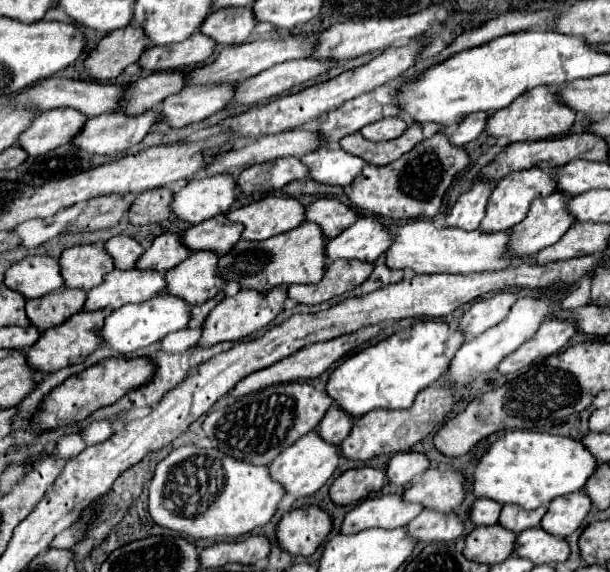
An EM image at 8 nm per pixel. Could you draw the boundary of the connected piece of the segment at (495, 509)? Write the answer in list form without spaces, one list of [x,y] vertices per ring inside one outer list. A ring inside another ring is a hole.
[[[478,498],[474,504],[472,504],[472,510],[470,510],[470,518],[476,526],[490,526],[490,524],[496,524],[498,522],[498,516],[500,516],[500,510],[502,510],[502,504],[490,500],[490,498]]]

